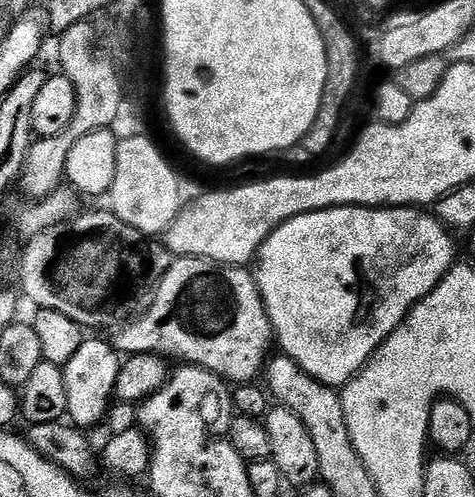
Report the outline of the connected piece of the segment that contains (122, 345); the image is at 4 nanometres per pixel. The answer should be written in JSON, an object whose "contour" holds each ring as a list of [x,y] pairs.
{"contour":[[[179,257],[171,262],[166,274],[161,274],[149,298],[151,301],[146,314],[136,318],[131,325],[124,326],[115,337],[112,337],[114,348],[122,355],[157,354],[163,359],[183,357],[186,360],[183,362],[207,369],[217,377],[226,373],[222,380],[227,383],[231,382],[234,373],[242,373],[242,369],[246,369],[250,361],[256,361],[258,367],[254,369],[254,374],[261,378],[272,353],[270,341],[272,345],[275,336],[253,272],[247,271],[241,265],[219,265],[218,262],[208,261],[204,257]]]}

